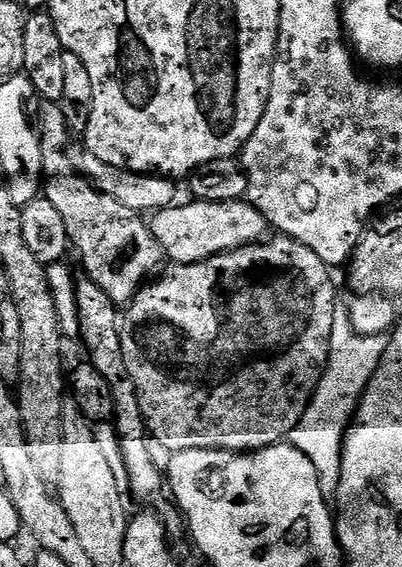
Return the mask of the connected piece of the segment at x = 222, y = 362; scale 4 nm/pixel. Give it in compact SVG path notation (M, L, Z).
M282 234L273 236L264 238L257 244L234 248L232 252L210 256L208 260L201 262L172 263L167 266L171 268L164 267L154 279L144 284L139 293L131 299L130 304L126 305L125 319L121 324L121 350L125 354L125 366L129 370L129 378L133 378L133 386L137 386L141 414L143 421L147 423L147 431L152 441L167 447L173 454L185 450L255 452L258 448L282 444L301 422L301 418L307 413L307 407L315 397L316 390L319 389L323 371L327 368L333 318L337 307L335 280L331 277L332 269L313 250L309 250L309 246Z

